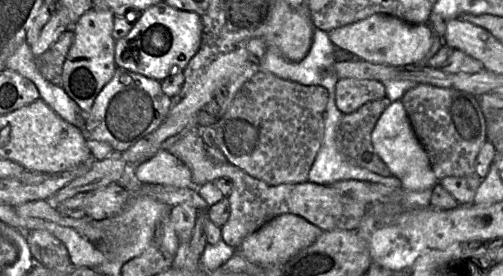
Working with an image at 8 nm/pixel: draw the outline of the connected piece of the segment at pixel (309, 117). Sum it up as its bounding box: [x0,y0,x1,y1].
[215,71,327,185]

